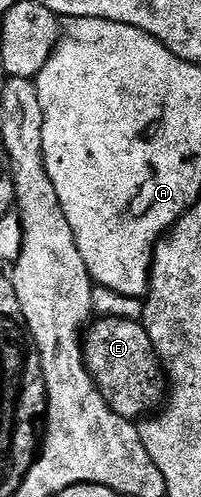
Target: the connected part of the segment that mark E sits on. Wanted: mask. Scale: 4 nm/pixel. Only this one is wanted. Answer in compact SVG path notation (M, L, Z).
M95 318L85 328L82 355L86 358L86 367L98 386L98 392L112 413L138 421L163 406L164 387L162 391L158 384L158 378L161 380L164 375L162 364L154 352L152 337L148 337L145 326L139 320Z

